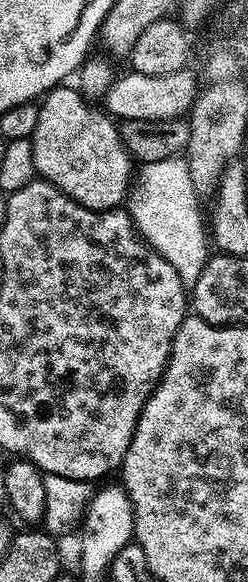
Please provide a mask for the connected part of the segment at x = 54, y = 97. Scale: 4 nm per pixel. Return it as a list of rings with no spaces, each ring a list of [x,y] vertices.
[[[67,87],[52,88],[39,104],[37,127],[30,138],[36,173],[94,212],[118,209],[133,188],[132,156],[123,145],[116,121],[102,107],[94,108],[78,87]]]

